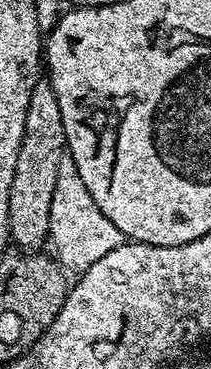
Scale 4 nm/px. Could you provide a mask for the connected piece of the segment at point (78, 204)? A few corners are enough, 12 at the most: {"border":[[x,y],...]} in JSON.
{"border":[[59,161],[49,239],[69,273],[123,241],[75,161]]}

